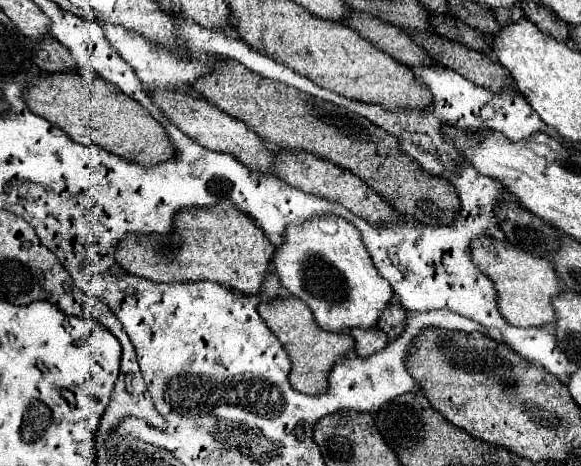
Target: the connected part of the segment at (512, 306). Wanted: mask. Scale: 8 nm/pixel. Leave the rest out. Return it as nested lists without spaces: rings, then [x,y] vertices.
[[[479,237],[477,241],[473,241],[471,249],[473,263],[495,283],[499,311],[511,325],[543,327],[555,323],[551,299],[561,293],[561,285],[553,265],[547,259],[533,257],[505,241],[495,241],[491,237]]]

